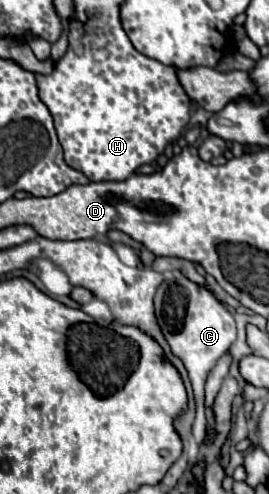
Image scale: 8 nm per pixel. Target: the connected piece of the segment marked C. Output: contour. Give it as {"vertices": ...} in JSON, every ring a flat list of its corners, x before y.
{"vertices":[[186,277,164,281,158,287,154,295,154,311,156,311,158,325,164,333,164,339,168,341,172,353,184,363,188,371,188,377,194,389,194,399,196,399,196,423,198,423,198,431,192,431,192,433,194,433,196,443,200,445,206,435,204,385,216,361,236,341,234,317,228,313,228,309,218,299,214,299,214,295,210,295,210,291,206,291,206,287,200,287]]}

